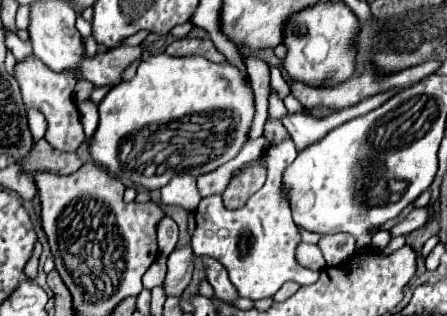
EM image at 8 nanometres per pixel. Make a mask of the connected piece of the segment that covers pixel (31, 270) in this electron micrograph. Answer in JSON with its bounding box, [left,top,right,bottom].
[26,244,42,280]

